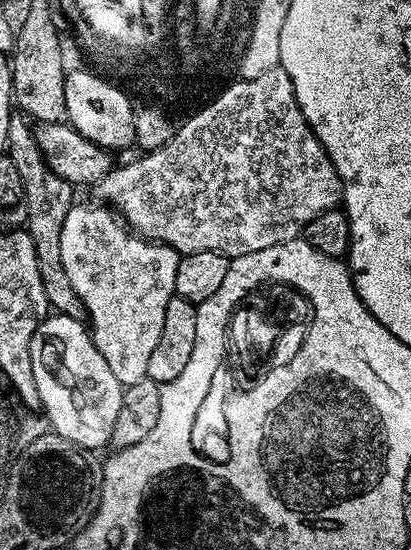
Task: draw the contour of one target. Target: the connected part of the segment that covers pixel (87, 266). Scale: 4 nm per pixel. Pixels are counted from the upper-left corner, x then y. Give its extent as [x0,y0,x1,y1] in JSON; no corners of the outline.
[62,203,181,384]

